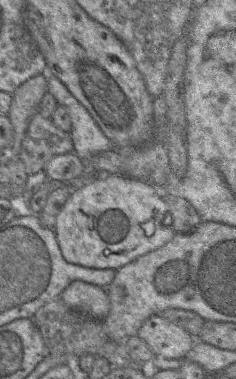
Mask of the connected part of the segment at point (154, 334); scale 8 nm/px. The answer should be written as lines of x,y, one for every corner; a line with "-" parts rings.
160,316
146,320
137,336
148,345
155,357
173,360
186,360
196,340
185,329

